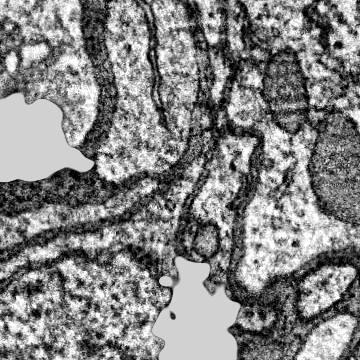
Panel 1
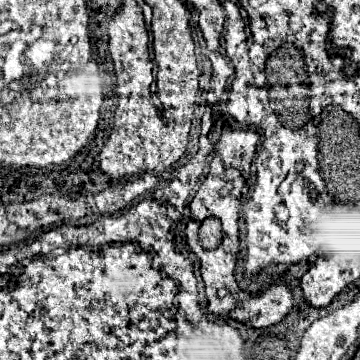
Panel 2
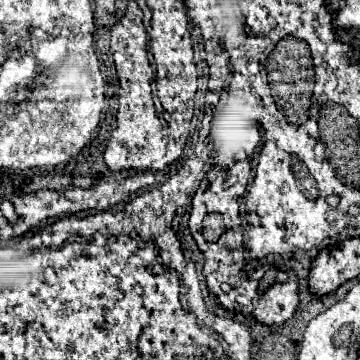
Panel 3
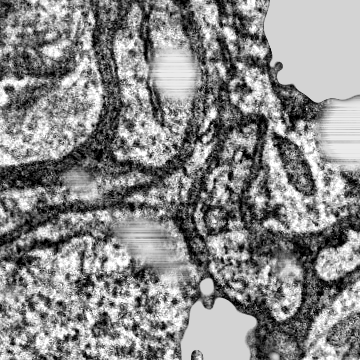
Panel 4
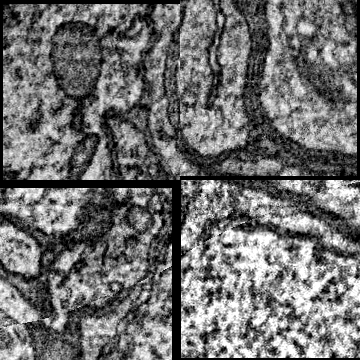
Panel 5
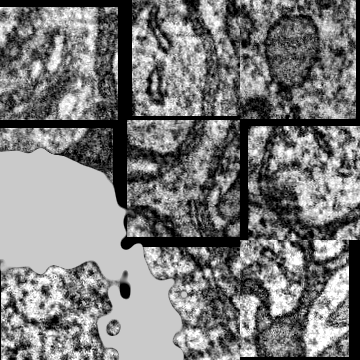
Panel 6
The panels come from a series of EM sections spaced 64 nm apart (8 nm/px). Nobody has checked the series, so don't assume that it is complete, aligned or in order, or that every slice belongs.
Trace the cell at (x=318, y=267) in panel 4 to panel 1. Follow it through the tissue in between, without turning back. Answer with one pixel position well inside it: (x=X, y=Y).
(x=318, y=292)

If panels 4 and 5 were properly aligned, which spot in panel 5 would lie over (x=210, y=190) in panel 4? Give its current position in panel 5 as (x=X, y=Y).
(x=149, y=195)

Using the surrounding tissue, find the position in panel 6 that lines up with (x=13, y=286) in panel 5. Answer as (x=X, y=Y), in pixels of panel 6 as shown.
(x=335, y=278)

